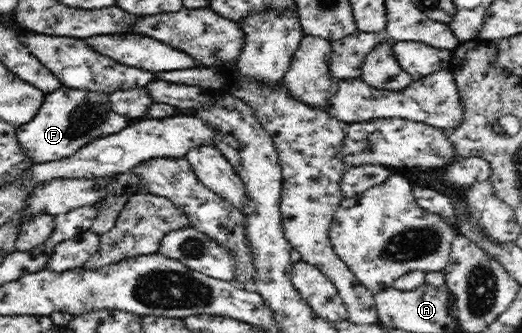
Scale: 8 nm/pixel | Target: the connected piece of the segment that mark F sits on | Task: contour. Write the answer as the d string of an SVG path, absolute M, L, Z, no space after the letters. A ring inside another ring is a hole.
M61 86L55 92L45 95L45 100L32 121L16 127L16 137L35 163L51 162L75 154L98 138L118 133L129 123L131 120L128 115L112 109L109 94L77 86Z

